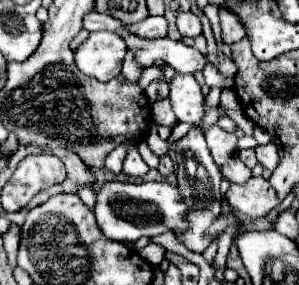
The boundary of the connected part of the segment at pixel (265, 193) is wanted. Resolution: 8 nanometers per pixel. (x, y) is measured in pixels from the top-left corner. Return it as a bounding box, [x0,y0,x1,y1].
[227,176,281,218]

